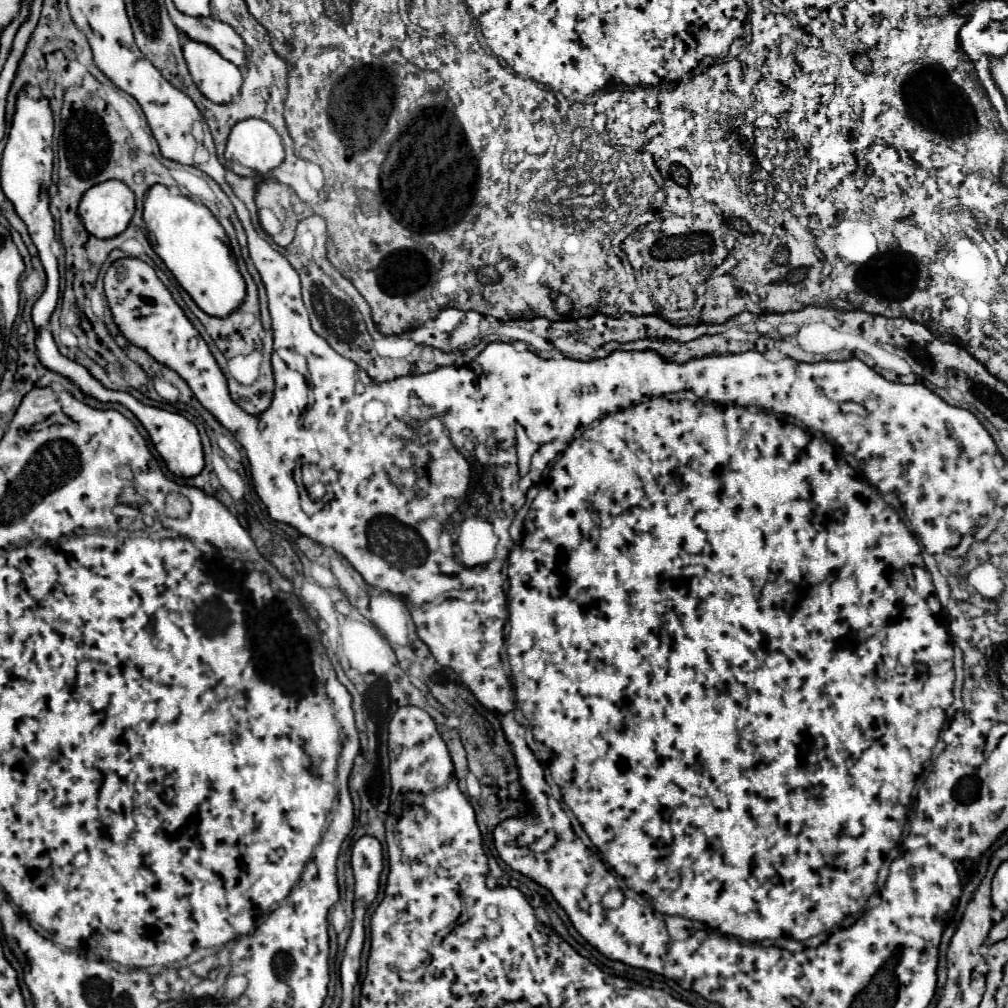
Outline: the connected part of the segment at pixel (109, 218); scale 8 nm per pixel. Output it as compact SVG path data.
M106 181L88 189L80 201L80 217L98 239L120 235L136 211L134 193L122 181Z

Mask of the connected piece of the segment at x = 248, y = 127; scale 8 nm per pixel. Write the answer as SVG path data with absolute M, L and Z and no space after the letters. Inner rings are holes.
M246 119L232 127L228 145L226 145L226 161L230 169L240 177L264 177L274 167L278 167L284 159L284 147L280 141L280 135L262 119Z

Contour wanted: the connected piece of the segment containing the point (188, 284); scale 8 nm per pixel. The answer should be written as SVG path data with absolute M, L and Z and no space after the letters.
M154 185L144 201L144 221L150 245L202 311L222 319L242 305L242 299L246 299L246 281L236 257L230 255L230 241L222 225L208 207L184 195L172 195L164 185Z

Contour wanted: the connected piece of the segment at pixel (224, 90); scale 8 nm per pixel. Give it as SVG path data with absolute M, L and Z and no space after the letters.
M186 39L184 57L194 83L206 99L222 105L230 103L238 95L242 87L242 73L234 63L222 59L208 45L192 39Z

